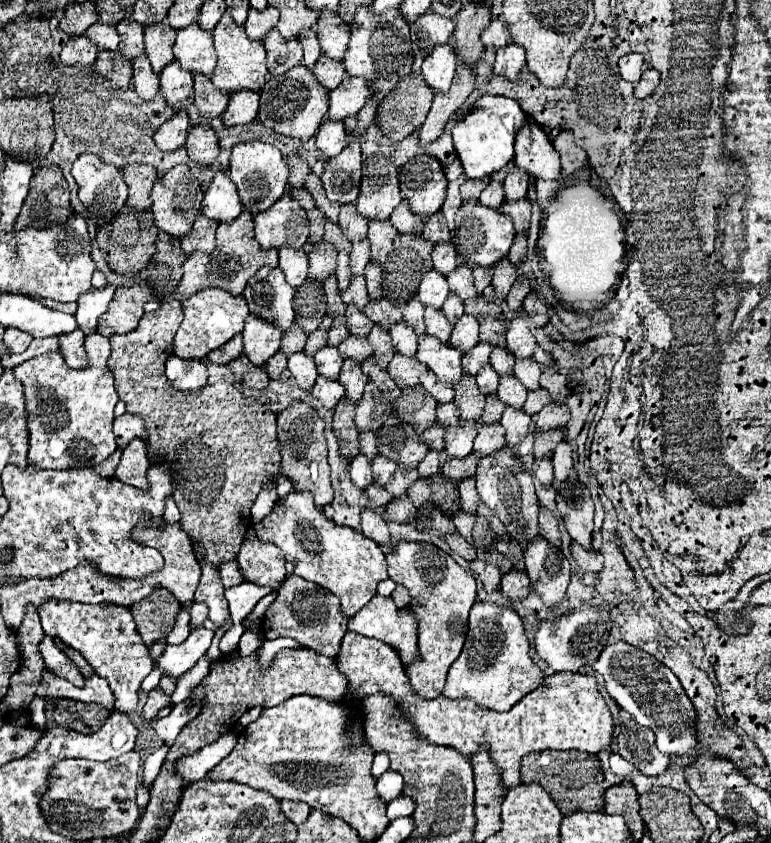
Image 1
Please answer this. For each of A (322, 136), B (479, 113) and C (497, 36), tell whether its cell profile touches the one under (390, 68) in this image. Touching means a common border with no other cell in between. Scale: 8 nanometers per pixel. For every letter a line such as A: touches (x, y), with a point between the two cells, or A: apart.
A: apart
B: apart
C: apart

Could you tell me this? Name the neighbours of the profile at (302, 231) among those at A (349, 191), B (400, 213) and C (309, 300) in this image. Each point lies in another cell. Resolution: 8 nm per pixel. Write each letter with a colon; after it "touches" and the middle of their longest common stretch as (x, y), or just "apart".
A: apart
B: apart
C: apart

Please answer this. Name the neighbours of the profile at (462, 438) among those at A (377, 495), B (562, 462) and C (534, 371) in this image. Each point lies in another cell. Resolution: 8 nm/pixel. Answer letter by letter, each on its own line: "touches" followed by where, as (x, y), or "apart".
A: apart
B: apart
C: apart

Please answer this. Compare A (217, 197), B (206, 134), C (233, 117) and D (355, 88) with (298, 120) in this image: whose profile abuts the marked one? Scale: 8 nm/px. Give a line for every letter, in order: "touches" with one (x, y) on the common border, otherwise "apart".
A: apart
B: apart
C: touches (259, 100)
D: touches (328, 104)

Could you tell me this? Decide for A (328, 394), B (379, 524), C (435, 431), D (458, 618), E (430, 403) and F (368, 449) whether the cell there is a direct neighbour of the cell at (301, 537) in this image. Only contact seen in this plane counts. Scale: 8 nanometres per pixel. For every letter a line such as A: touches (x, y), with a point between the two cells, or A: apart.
A: apart
B: touches (373, 540)
C: apart
D: touches (386, 563)
E: apart
F: apart

